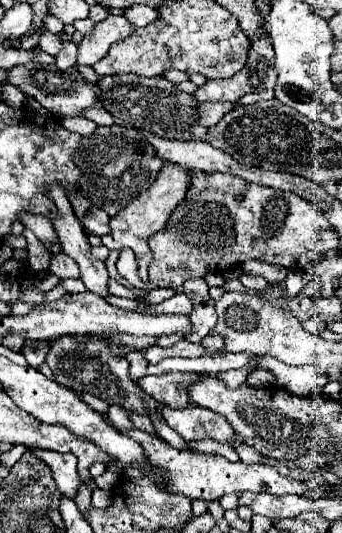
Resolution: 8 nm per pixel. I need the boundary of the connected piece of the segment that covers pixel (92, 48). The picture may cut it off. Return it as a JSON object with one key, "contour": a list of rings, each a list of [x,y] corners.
{"contour":[[[107,16],[105,20],[97,22],[93,26],[93,32],[87,34],[81,44],[77,44],[77,62],[75,68],[87,64],[93,66],[95,62],[99,62],[109,46],[121,38],[127,38],[135,28],[123,18],[123,16]]]}

